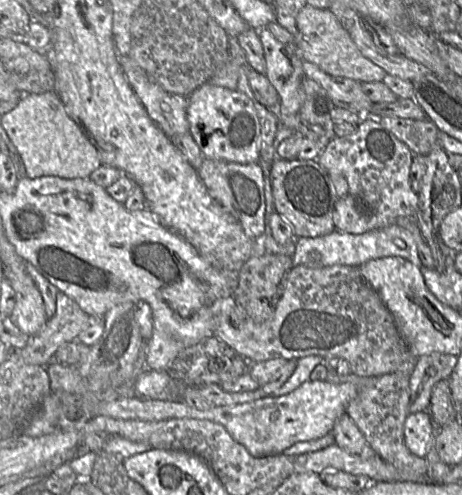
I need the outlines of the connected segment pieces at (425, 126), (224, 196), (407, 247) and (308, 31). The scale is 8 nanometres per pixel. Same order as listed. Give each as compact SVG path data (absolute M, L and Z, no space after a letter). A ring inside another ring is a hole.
M383 117L379 119L384 128L405 143L412 153L427 155L438 143L439 130L429 119L422 120L400 117Z
M205 158L197 173L210 196L236 219L250 238L263 235L266 229L265 180L259 163L238 164Z
M396 224L385 228L370 230L363 234L350 234L335 229L331 233L323 236L297 238L292 262L294 267L298 265L307 265L317 268L333 265L359 267L369 260L392 256L402 257L419 268L425 266L420 259L412 232ZM311 251L316 251L320 254L320 261L316 264L307 264L308 253Z
M306 4L296 16L296 26L298 29L297 46L302 58L328 74L358 82L379 82L387 75L384 69L361 54L348 31L329 9Z

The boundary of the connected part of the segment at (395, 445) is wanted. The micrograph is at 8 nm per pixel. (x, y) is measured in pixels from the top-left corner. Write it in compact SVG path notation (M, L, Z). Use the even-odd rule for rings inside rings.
M328 368L325 380L332 384L353 383L356 386L357 396L348 404L346 413L377 455L398 470L410 470L426 478L426 458L413 454L404 441L404 424L410 415L410 375L402 372L380 376L357 376L353 373L339 375L335 369Z

